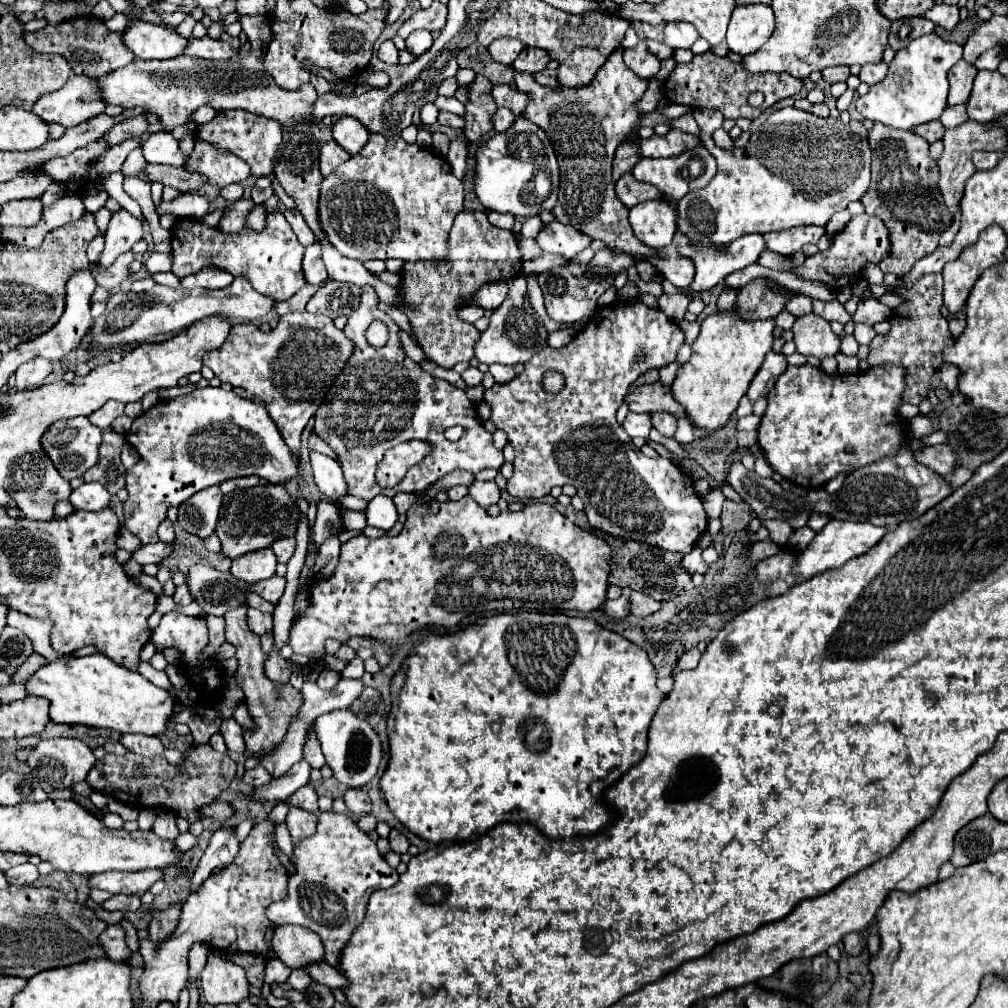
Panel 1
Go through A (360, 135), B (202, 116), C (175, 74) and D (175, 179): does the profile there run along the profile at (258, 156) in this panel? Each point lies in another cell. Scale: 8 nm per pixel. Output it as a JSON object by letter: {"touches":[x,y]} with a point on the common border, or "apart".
{"A":"apart","B":{"touches":[209,121]},"C":{"touches":[252,112]},"D":"apart"}

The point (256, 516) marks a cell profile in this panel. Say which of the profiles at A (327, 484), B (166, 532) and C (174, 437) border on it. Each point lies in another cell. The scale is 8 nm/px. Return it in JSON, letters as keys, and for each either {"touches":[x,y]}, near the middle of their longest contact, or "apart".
{"A":"apart","B":"apart","C":{"touches":[271,483]}}

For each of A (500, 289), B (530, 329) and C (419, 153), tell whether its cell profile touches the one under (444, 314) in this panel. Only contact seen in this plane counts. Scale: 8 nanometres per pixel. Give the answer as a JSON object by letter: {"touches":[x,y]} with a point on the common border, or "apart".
{"A":{"touches":[487,285]},"B":{"touches":[475,344]},"C":{"touches":[448,246]}}

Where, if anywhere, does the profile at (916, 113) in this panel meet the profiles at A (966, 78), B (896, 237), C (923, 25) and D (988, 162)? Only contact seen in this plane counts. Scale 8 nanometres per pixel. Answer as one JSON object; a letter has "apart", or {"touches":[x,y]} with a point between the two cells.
{"A":{"touches":[948,80]},"B":{"touches":[893,127]},"C":{"touches":[924,34]},"D":"apart"}

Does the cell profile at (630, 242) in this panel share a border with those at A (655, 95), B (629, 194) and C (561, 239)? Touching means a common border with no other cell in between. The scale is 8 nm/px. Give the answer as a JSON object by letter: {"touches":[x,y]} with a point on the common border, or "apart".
{"A":{"touches":[640,98]},"B":{"touches":[619,197]},"C":{"touches":[574,228]}}

